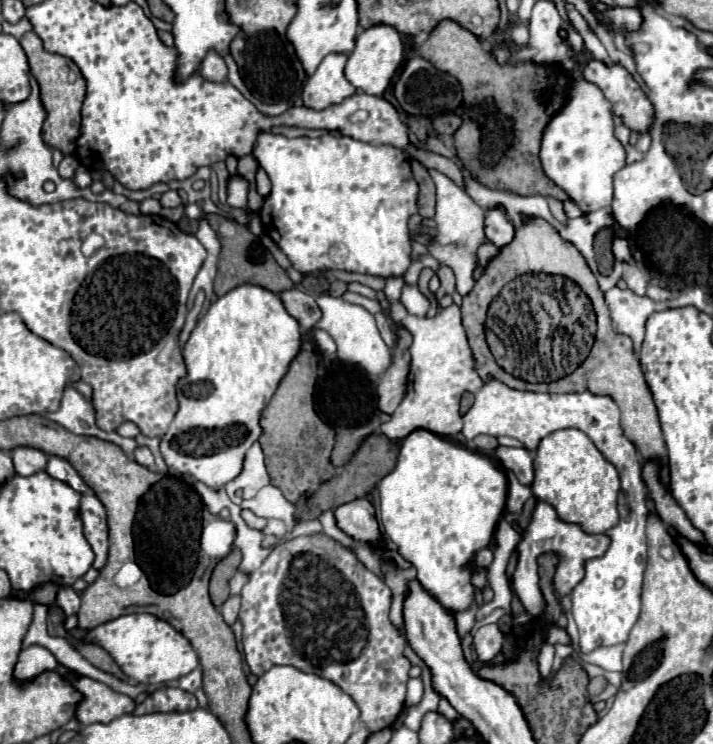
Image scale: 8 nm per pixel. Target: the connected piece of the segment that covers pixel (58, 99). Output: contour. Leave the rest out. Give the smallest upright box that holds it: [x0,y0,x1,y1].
[21,31,85,155]

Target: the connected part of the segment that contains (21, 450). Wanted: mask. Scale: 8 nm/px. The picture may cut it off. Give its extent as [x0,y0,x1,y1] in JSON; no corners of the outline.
[11,447,47,477]

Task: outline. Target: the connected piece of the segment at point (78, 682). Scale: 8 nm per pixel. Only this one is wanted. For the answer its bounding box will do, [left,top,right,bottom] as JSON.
[73,677,135,725]

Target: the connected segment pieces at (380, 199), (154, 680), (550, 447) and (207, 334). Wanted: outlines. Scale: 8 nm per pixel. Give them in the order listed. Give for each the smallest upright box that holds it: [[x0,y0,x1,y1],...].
[[253,133,419,277],[83,613,199,685],[531,429,619,533],[159,285,300,489]]

